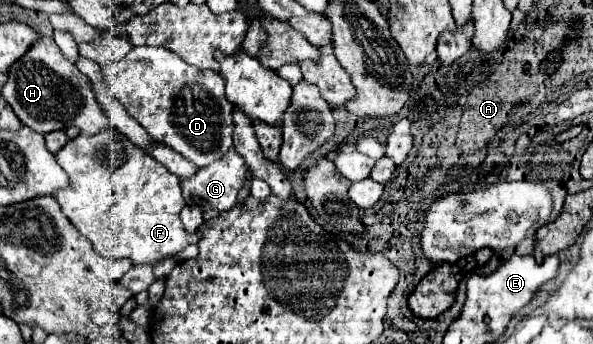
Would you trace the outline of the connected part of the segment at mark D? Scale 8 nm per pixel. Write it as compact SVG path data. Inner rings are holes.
M138 46L120 62L102 68L108 92L124 106L152 140L170 146L204 168L220 160L232 146L232 104L224 96L224 80L210 70L196 70L164 48Z

